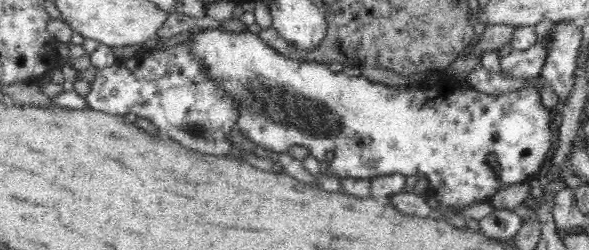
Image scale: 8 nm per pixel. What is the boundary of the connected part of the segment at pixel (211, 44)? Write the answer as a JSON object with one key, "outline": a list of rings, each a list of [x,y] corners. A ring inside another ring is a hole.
{"outline":[[[207,28],[201,33],[195,35],[192,38],[196,43],[196,53],[202,55],[211,66],[213,71],[211,74],[221,78],[225,88],[233,92],[235,98],[241,100],[241,121],[239,121],[239,130],[248,137],[252,142],[257,145],[270,149],[270,151],[284,152],[293,145],[301,145],[307,147],[311,151],[311,155],[315,156],[321,165],[324,165],[329,169],[329,173],[341,179],[365,179],[365,178],[377,178],[380,176],[389,175],[403,175],[406,178],[409,176],[417,176],[418,173],[424,173],[429,179],[429,193],[436,197],[436,199],[445,207],[455,209],[455,207],[464,207],[471,205],[474,202],[488,201],[490,195],[493,195],[497,191],[497,187],[501,183],[507,185],[513,185],[515,183],[530,182],[535,179],[535,175],[543,169],[543,163],[547,159],[547,153],[549,153],[551,143],[551,119],[553,119],[553,113],[551,109],[545,105],[543,101],[543,94],[541,86],[537,84],[527,84],[519,89],[509,89],[509,91],[501,91],[501,93],[487,93],[479,91],[471,84],[459,79],[449,80],[441,79],[434,81],[434,83],[422,85],[407,85],[407,87],[401,87],[401,85],[387,85],[387,83],[374,83],[371,79],[368,79],[363,74],[348,74],[343,70],[336,72],[325,64],[313,61],[301,61],[298,59],[289,59],[285,56],[279,56],[271,48],[267,48],[258,35],[247,31],[243,35],[226,35],[218,29]],[[328,149],[333,150],[333,159],[326,159],[325,154]],[[490,153],[494,153],[499,165],[501,165],[501,174],[499,180],[495,178],[491,168],[485,161],[485,158]]]}

